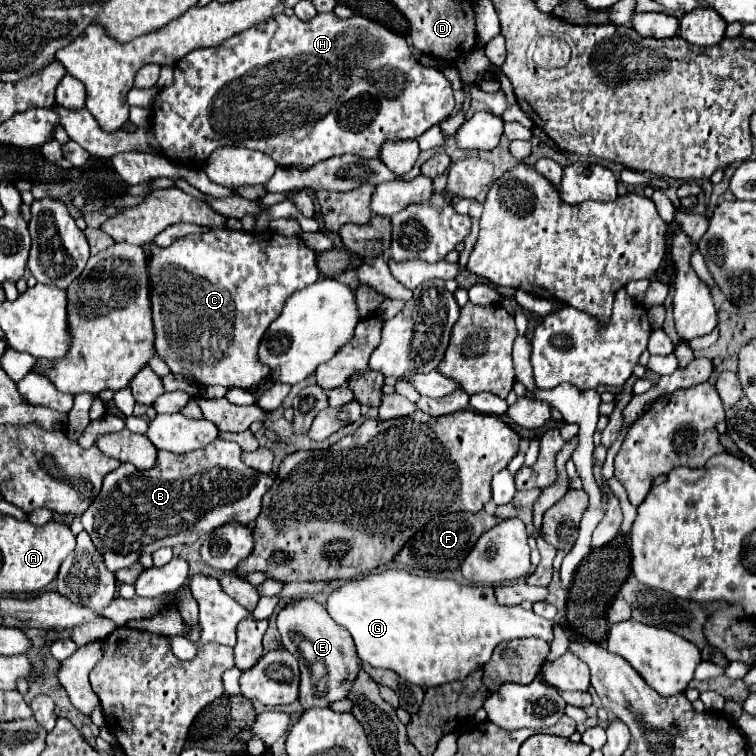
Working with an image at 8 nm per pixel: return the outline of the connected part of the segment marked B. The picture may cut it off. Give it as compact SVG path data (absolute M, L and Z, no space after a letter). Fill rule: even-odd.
M215 438L215 440L213 440L211 444L207 444L203 450L195 450L195 452L189 452L189 454L171 454L171 452L167 452L167 450L159 450L159 452L157 452L157 464L155 464L151 470L139 470L139 468L135 468L133 464L123 462L117 470L109 472L109 474L105 476L105 480L103 480L103 488L101 488L99 496L93 500L93 504L91 504L91 506L83 512L83 516L81 516L81 518L83 518L83 526L85 526L85 530L89 532L93 544L103 552L103 560L105 560L105 564L107 564L107 568L111 568L111 572L117 572L117 570L121 570L121 568L127 568L127 566L135 564L137 558L139 558L139 554L141 554L141 550L145 550L145 552L151 554L151 552L155 552L155 548L161 548L161 546L193 544L201 534L211 532L211 530L215 530L217 526L223 526L223 524L233 522L233 520L237 520L237 522L241 522L241 524L253 522L255 516L259 516L259 512L261 512L263 494L273 486L273 478L271 478L269 474L261 474L261 472L255 472L253 468L249 468L249 466L241 460L241 452L243 452L243 450L239 448L239 444L235 444L235 442L225 442L225 440L221 440L221 438Z

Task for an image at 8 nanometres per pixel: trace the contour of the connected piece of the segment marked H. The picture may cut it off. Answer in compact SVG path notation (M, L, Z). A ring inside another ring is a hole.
M333 12L331 14L317 14L313 20L307 20L307 22L299 20L297 16L277 14L277 16L271 16L269 20L265 20L261 24L255 24L255 26L223 40L223 44L219 44L219 46L199 48L199 50L189 52L189 56L183 56L175 64L175 82L167 88L161 88L153 100L149 130L155 132L153 136L157 138L159 148L167 160L171 160L173 164L179 162L181 166L195 168L195 170L203 170L209 154L221 146L243 146L243 148L259 150L259 152L271 156L283 168L291 168L291 166L311 168L319 160L327 160L327 158L341 156L341 154L357 154L363 158L377 158L381 152L381 146L387 140L419 138L431 126L443 122L451 114L453 106L455 106L453 90L451 90L451 84L447 82L447 78L441 74L441 70L421 66L419 60L415 58L411 46L407 44L407 40L399 34L393 34L385 26L381 26L369 18L363 18L363 16L353 16L349 20L341 20ZM343 78L349 78L349 86L345 92L343 92Z

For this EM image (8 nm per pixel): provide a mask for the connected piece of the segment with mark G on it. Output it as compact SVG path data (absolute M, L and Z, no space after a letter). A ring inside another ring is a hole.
M387 570L355 582L345 582L329 594L327 610L351 632L361 662L369 662L373 668L389 668L421 688L443 686L453 680L467 678L489 662L495 646L501 642L528 636L543 638L545 642L553 640L551 620L543 620L533 610L525 610L521 606L497 604L491 586L463 586L453 580L415 576L405 570Z

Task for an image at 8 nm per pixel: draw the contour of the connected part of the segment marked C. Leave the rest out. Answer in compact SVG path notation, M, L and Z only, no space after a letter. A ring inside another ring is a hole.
M219 228L213 232L209 230L203 234L189 234L185 238L175 240L175 244L171 244L167 248L155 248L153 244L147 244L145 248L149 254L149 274L151 274L151 286L153 286L151 302L153 302L153 322L155 322L155 348L157 348L157 354L169 366L169 370L173 374L187 376L189 380L193 380L199 386L225 386L225 388L241 388L241 390L257 388L271 374L271 370L259 362L259 356L257 356L259 342L261 342L265 330L269 328L269 324L281 314L285 300L293 292L317 282L319 270L317 270L317 262L315 262L315 252L309 250L299 236L281 236L271 230L251 234L251 232L243 232L243 230L231 230L231 228Z

